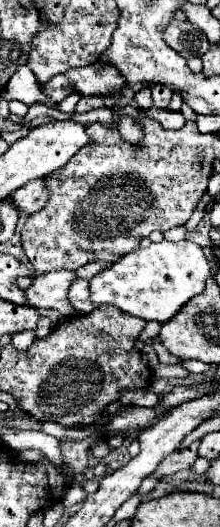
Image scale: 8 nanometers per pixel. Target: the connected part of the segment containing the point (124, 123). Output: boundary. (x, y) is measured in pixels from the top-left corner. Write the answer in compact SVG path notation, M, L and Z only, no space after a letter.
M116 115L116 119L118 119L118 129L120 129L122 139L126 139L132 145L136 145L136 143L142 141L144 133L142 133L142 127L138 123L134 123L130 117L118 117Z

